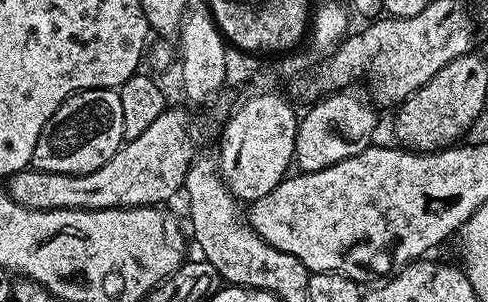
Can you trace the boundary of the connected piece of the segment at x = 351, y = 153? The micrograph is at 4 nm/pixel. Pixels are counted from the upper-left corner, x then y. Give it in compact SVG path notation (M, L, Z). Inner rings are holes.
M354 91L332 93L320 101L313 102L307 109L310 110L308 110L306 114L304 112L301 114L298 123L296 143L294 144L293 164L297 166L301 172L311 173L312 171L324 171L324 167L332 167L344 159L360 155L360 151L371 148L370 141L372 139L372 131L376 130L380 117L379 114L374 114L373 111L354 94Z

